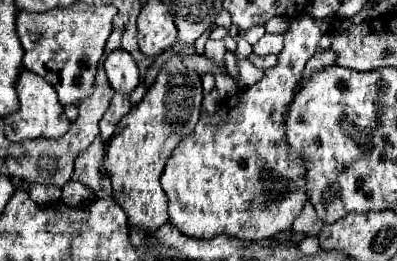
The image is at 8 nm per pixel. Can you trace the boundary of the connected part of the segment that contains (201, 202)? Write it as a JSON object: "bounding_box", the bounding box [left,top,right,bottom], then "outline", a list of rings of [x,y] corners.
{"bounding_box":[162,16,324,242],"outline":[[[298,16],[292,20],[292,26],[286,34],[284,50],[278,54],[276,66],[264,72],[264,78],[228,100],[224,100],[214,114],[200,116],[192,134],[184,136],[180,146],[172,152],[162,172],[162,188],[168,196],[168,214],[170,224],[174,224],[182,234],[190,238],[212,238],[218,234],[234,236],[242,242],[272,238],[278,232],[290,230],[292,222],[300,216],[304,202],[308,200],[306,192],[306,168],[304,158],[290,158],[292,148],[286,140],[286,124],[284,124],[284,106],[290,106],[294,98],[294,90],[302,78],[304,64],[310,56],[316,54],[318,42],[324,32],[316,26],[310,16]]]}

